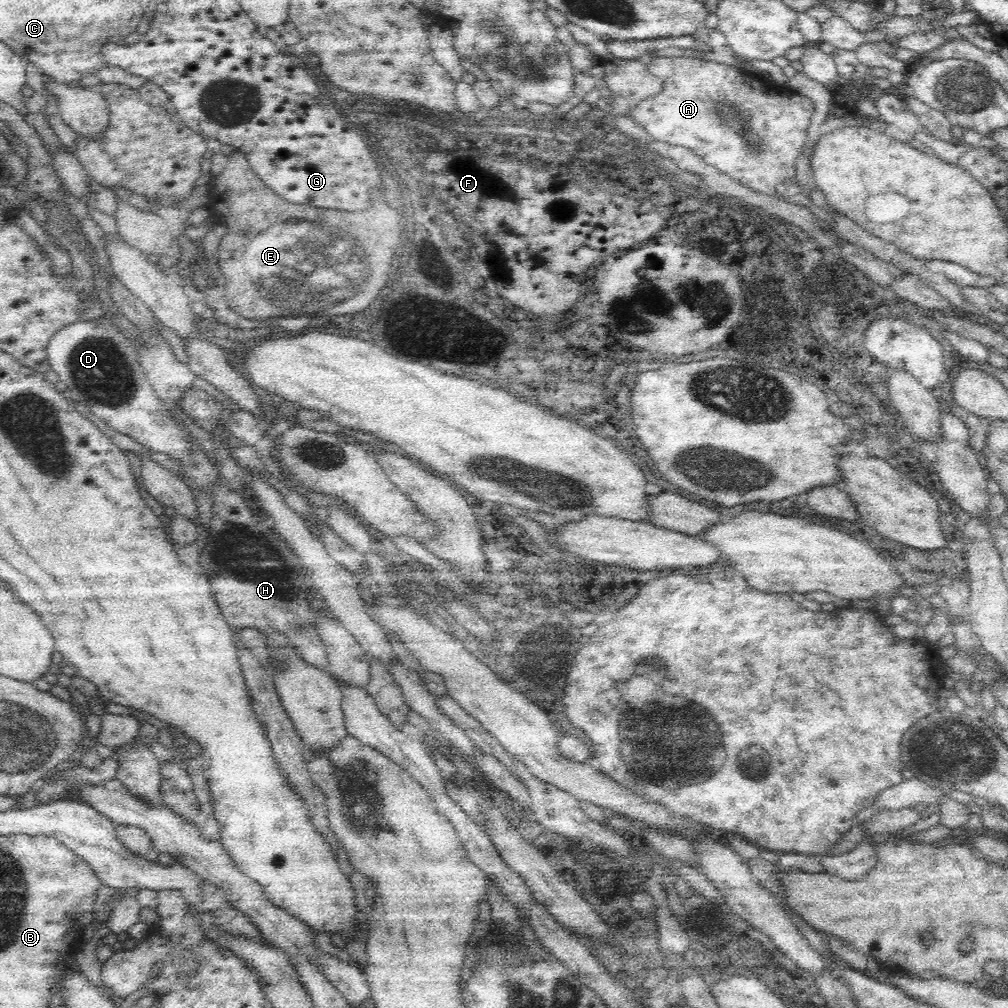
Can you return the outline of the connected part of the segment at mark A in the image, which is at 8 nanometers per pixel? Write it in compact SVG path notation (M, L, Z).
M657 57L652 60L648 59L647 67L652 75L662 79L662 90L656 92L656 94L652 94L652 96L648 96L646 99L642 99L637 106L628 110L626 116L638 126L641 126L646 131L646 134L652 137L652 141L679 146L684 148L685 152L694 152L694 154L698 154L700 158L704 158L704 162L706 162L708 166L714 166L714 168L720 170L722 174L727 174L730 178L736 180L736 182L740 182L742 186L752 188L752 190L756 190L756 192L760 192L760 194L766 194L766 196L773 196L774 199L786 200L788 202L792 201L792 199L786 198L778 193L776 187L782 184L782 182L786 182L786 180L794 179L796 176L796 160L798 160L807 142L810 119L812 119L814 112L813 103L807 96L790 90L785 84L778 85L773 77L760 78L748 71L717 62L707 61L698 57Z

